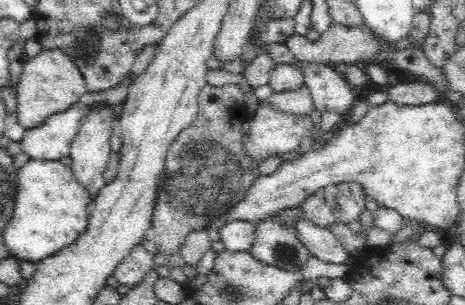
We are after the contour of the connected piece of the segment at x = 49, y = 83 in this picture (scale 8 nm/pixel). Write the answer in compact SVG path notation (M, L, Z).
M41 48L34 57L23 63L16 88L17 119L25 129L36 128L56 112L70 107L87 92L85 78L76 60L62 48Z

